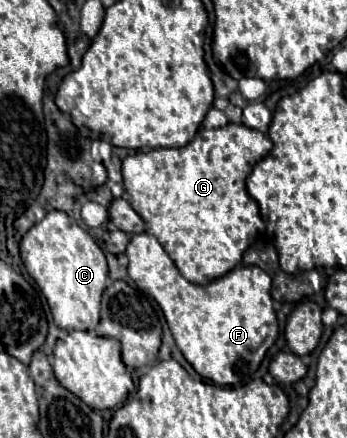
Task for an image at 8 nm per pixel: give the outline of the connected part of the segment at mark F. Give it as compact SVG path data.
M139 233L131 239L127 245L127 257L129 257L129 277L135 281L137 288L152 297L163 309L163 315L167 319L167 325L175 337L177 347L185 355L185 359L193 365L193 369L203 377L209 379L217 385L243 385L247 379L253 377L253 373L259 369L265 353L269 347L275 343L279 325L273 309L273 299L271 299L271 277L259 269L259 267L239 267L233 269L231 273L211 281L209 285L195 285L189 283L171 257L165 253L161 243L151 237L149 233Z

